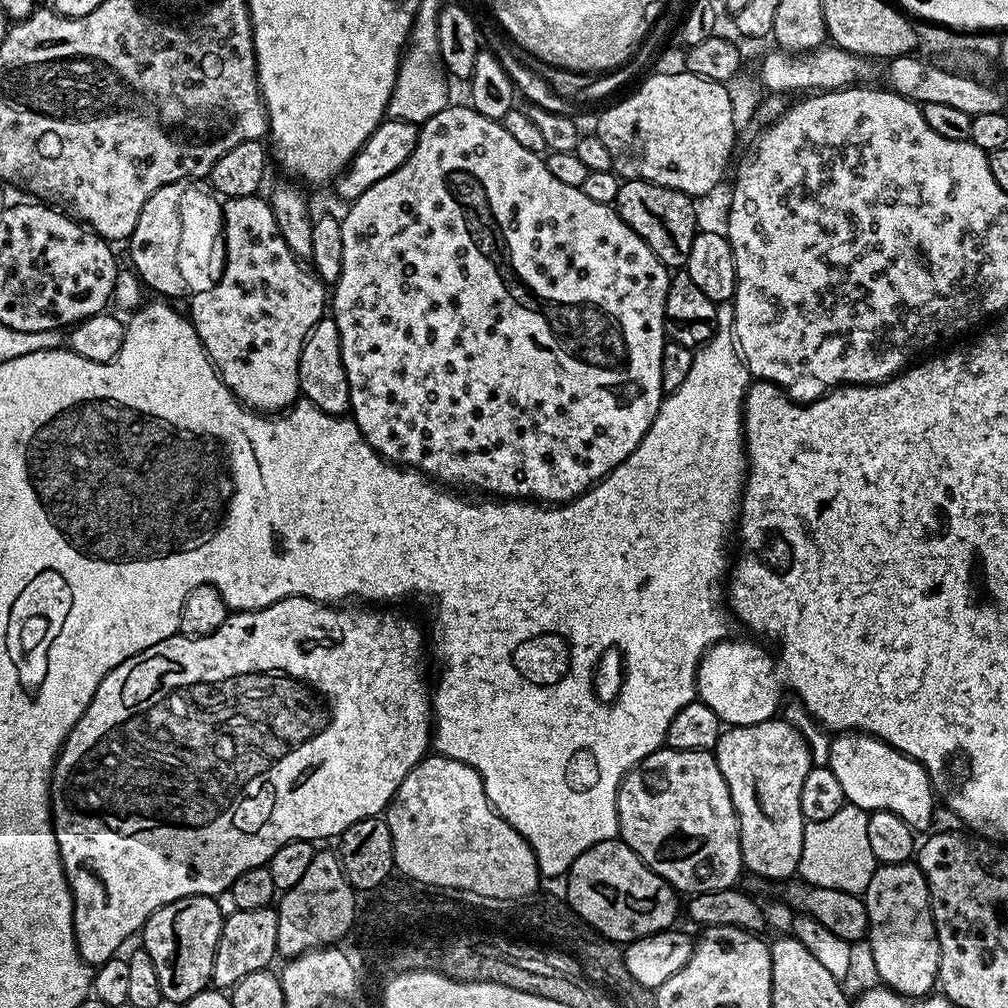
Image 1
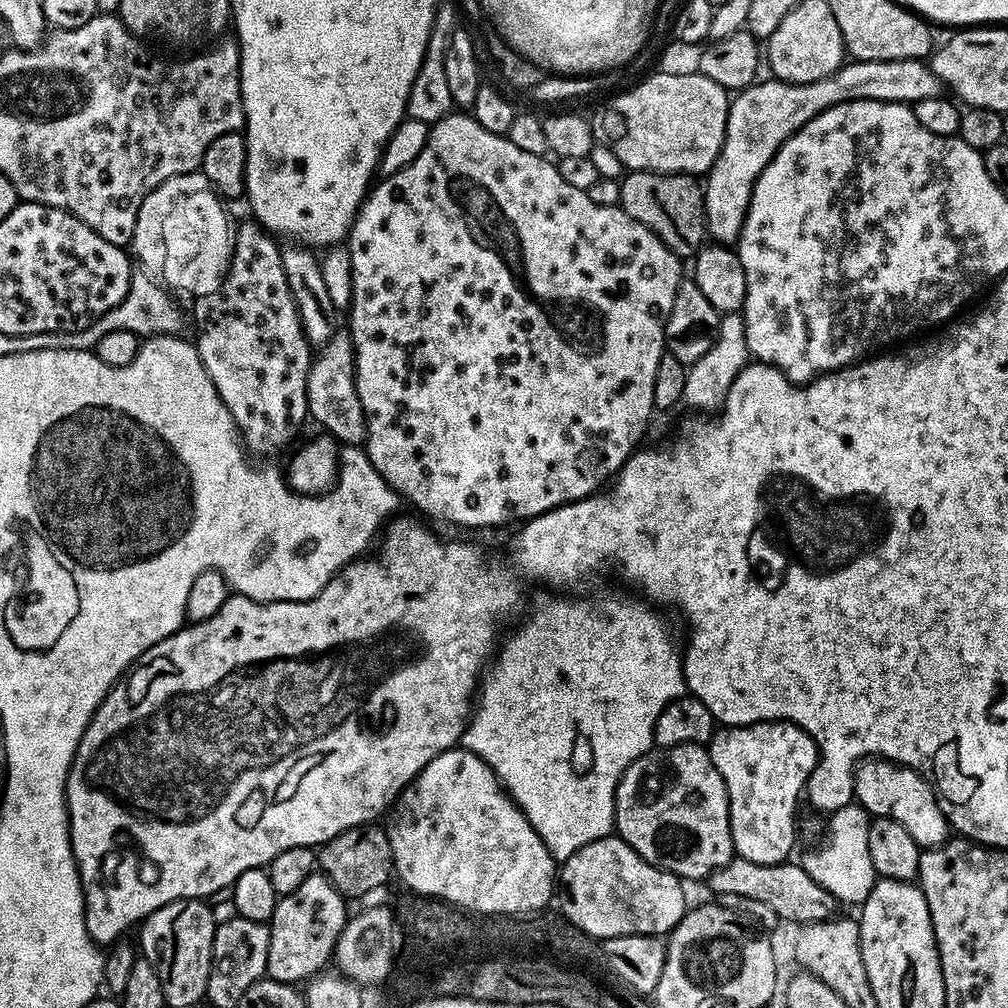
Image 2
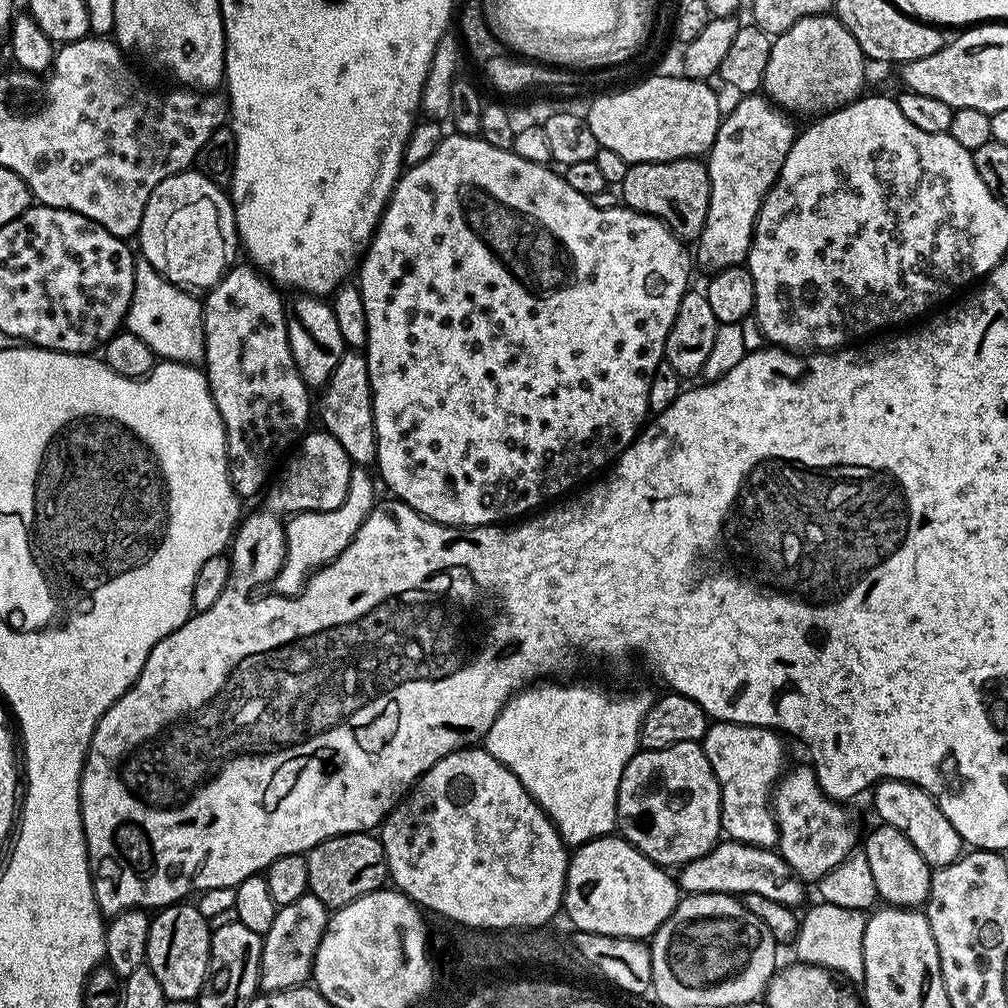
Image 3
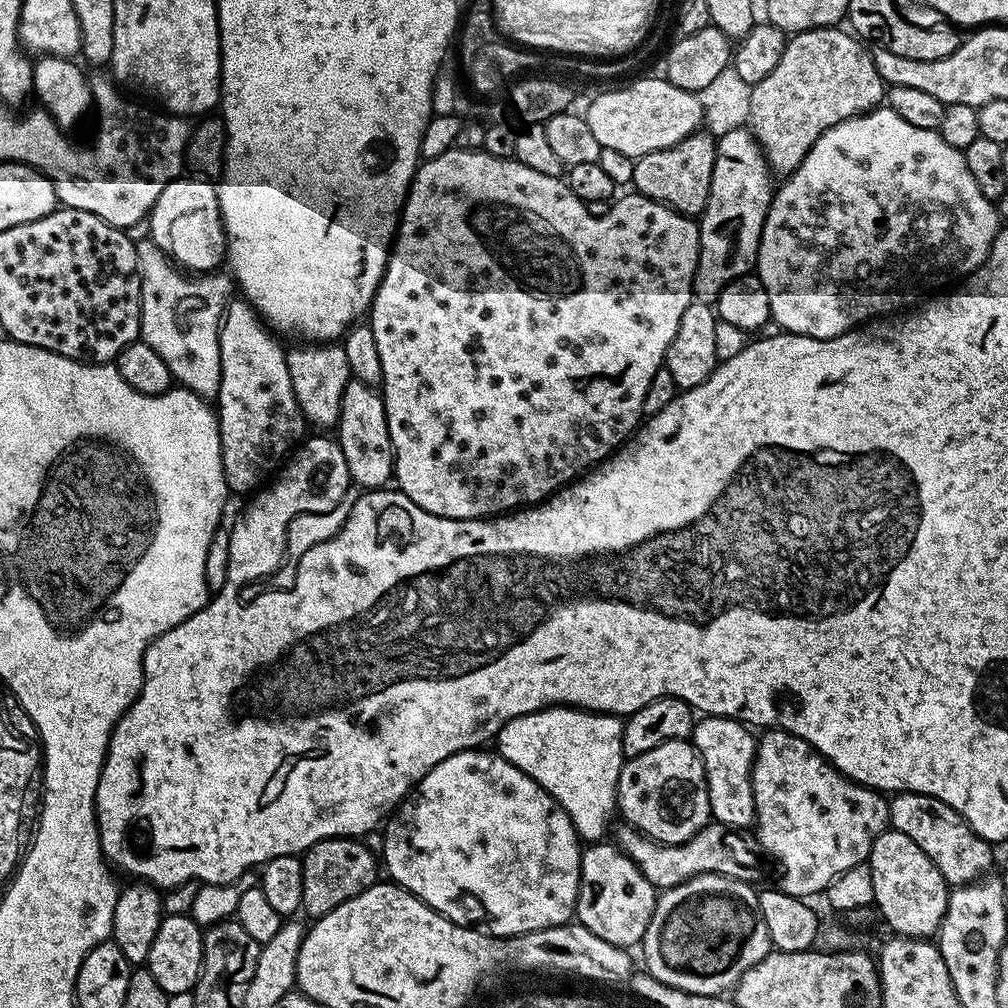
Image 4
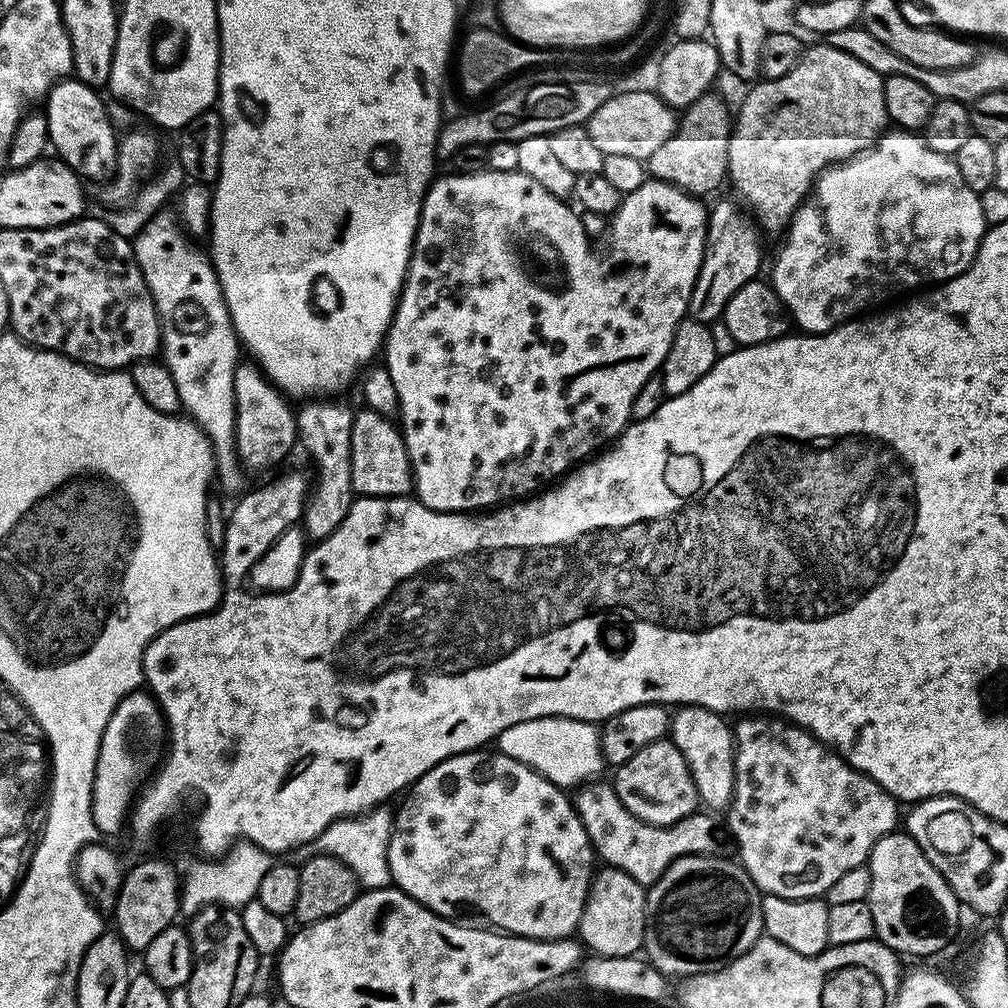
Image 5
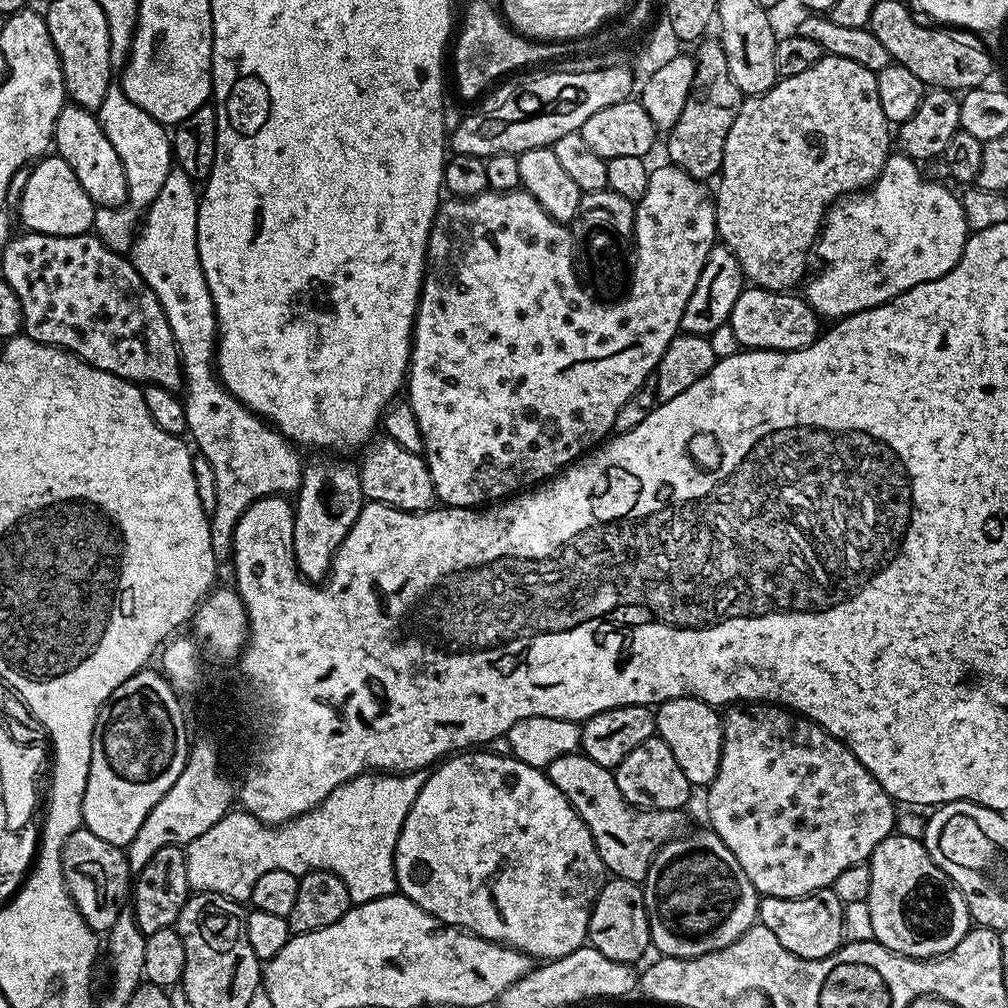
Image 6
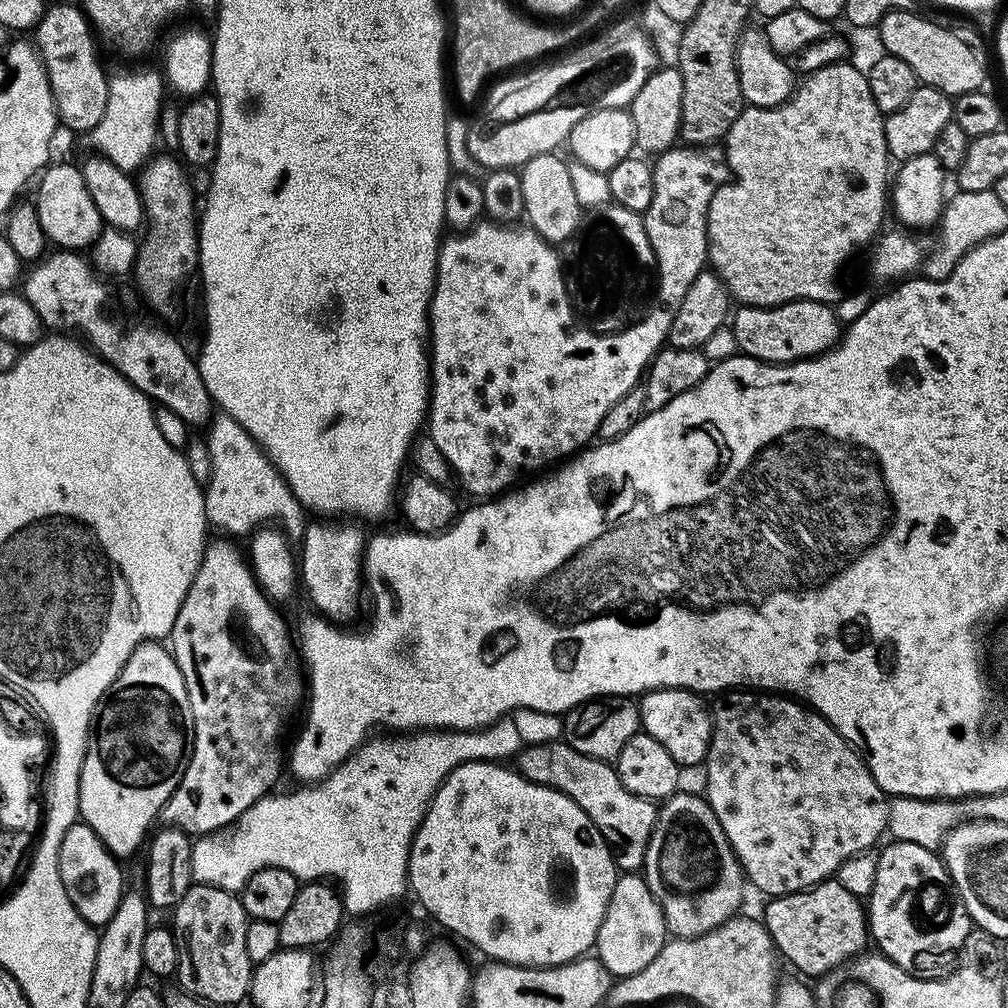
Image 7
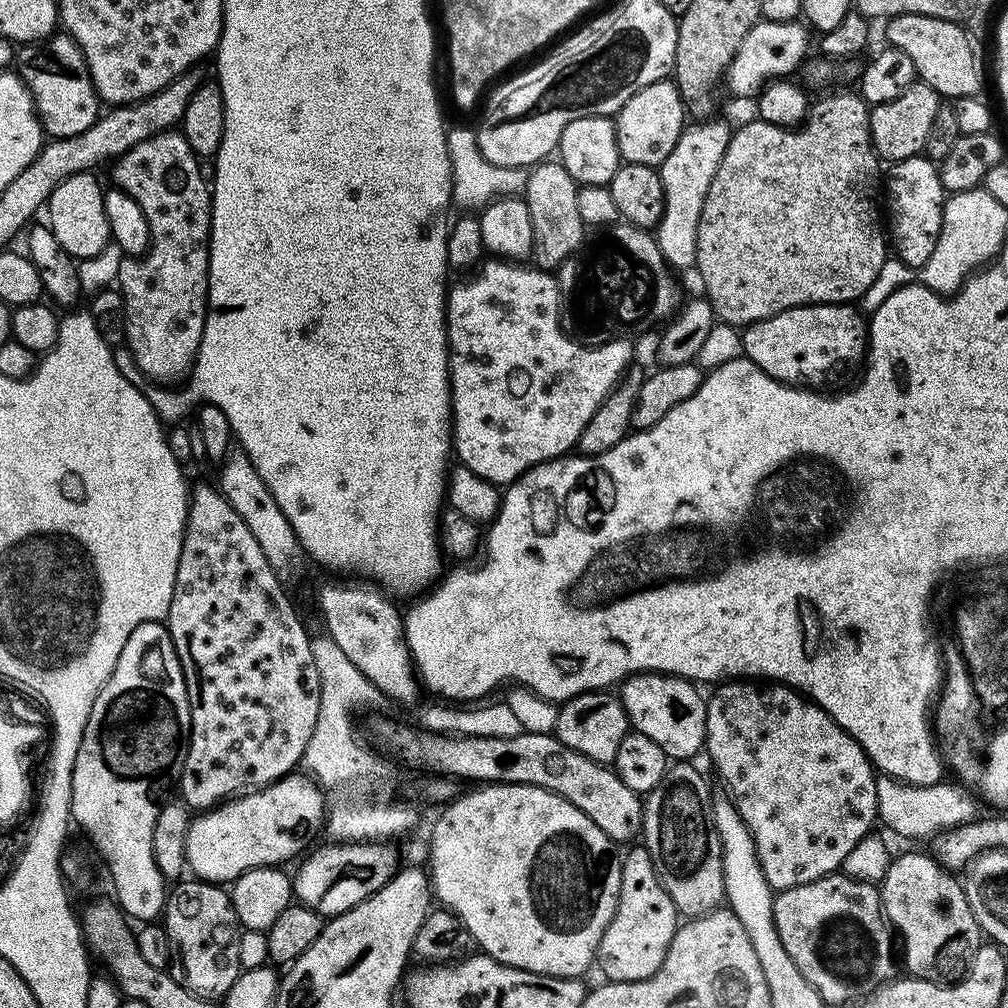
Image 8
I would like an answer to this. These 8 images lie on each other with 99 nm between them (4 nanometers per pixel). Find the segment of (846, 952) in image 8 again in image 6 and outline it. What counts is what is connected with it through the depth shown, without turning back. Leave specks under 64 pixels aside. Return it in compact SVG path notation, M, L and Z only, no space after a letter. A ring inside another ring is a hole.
M820 888L809 896L799 896L793 900L766 896L761 899L758 920L766 926L766 930L774 933L774 938L778 938L790 954L803 960L821 960L834 954L845 943L844 907L845 904L832 888Z

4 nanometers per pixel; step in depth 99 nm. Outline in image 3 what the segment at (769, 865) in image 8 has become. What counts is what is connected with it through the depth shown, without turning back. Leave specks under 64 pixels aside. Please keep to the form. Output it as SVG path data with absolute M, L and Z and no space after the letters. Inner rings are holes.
M789 767L776 781L770 803L776 816L780 855L801 880L820 882L853 855L858 836L856 840L856 824L844 809L847 807L839 800L830 799L818 782L815 767L807 767Z

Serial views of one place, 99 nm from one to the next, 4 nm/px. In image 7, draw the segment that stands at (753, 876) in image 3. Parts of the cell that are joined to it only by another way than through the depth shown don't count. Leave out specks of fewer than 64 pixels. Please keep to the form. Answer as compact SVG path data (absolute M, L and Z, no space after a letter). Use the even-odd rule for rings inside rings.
M563 742L529 744L518 756L518 771L530 782L566 794L594 822L612 849L612 857L621 873L636 874L644 867L646 846L656 825L657 805L638 794L630 794L607 760L595 760Z

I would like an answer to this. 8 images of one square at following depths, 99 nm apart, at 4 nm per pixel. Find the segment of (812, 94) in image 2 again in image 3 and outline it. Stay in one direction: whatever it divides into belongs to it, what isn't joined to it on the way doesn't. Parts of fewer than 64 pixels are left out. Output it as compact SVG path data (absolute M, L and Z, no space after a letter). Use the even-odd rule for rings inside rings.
M748 94L737 100L740 101L729 112L727 109L726 115L721 119L718 134L706 153L710 178L710 210L706 214L706 226L700 239L694 244L694 260L708 274L720 272L723 268L734 268L747 261L748 252L752 249L752 231L760 213L760 204L774 186L782 170L782 162L786 162L786 154L790 154L790 146L798 135L798 128L792 125L793 117L783 108L776 107L767 96Z

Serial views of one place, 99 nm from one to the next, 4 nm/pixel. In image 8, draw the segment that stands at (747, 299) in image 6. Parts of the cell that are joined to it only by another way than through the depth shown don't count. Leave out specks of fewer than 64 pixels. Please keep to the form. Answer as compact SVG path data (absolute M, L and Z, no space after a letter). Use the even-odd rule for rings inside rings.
M807 304L791 308L769 320L759 320L743 329L744 356L753 360L762 371L770 374L783 384L797 386L820 386L825 380L832 384L844 376L856 363L863 361L868 347L868 325L859 307L852 304Z

